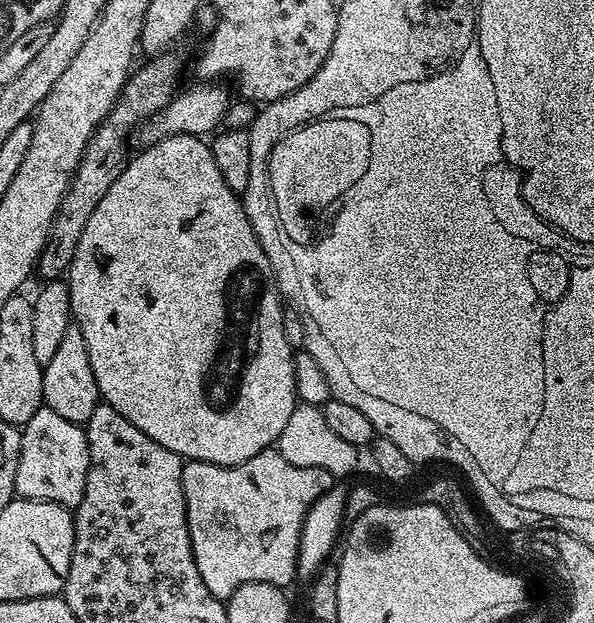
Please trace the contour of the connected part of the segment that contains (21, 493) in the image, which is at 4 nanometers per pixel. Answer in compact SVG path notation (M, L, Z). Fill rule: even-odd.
M41 406L22 426L20 457L16 475L16 496L26 500L41 500L61 504L75 510L86 494L86 474L90 470L88 434L81 425L66 422L62 414L54 414L47 406Z

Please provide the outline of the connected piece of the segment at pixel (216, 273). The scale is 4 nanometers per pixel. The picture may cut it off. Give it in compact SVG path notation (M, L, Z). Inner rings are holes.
M165 136L158 143L147 145L140 151L144 152L138 153L133 160L131 157L125 163L122 174L118 174L118 178L110 186L110 190L106 190L106 194L102 194L102 202L98 202L98 206L94 206L94 214L90 214L90 222L86 222L86 230L82 230L82 238L78 238L78 246L74 250L72 265L68 267L66 273L66 283L72 303L72 319L82 330L82 338L86 338L86 354L90 358L90 370L94 370L94 382L98 382L100 399L103 403L114 406L114 410L118 410L118 414L122 414L122 418L126 418L126 422L134 422L134 426L138 426L138 430L142 430L142 434L146 434L146 438L154 438L154 442L158 442L158 446L166 446L166 450L174 450L174 454L178 454L185 461L201 460L218 466L241 464L254 458L254 454L273 447L279 441L282 429L286 427L286 422L290 419L290 414L296 409L298 403L296 364L292 361L292 344L288 341L287 330L284 329L284 308L280 305L282 293L276 286L276 274L270 266L270 258L266 258L266 254L254 234L254 226L246 214L241 197L234 190L230 190L230 186L226 186L226 178L222 178L218 165L214 163L211 147L201 137Z

